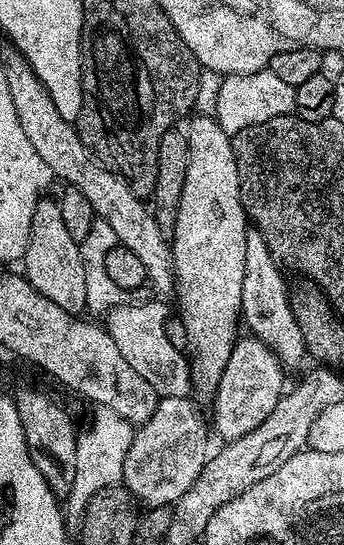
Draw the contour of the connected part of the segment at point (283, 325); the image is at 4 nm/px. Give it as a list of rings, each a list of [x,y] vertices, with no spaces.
[[[258,229],[248,230],[246,247],[240,320],[245,320],[245,325],[249,328],[246,330],[258,337],[281,360],[286,370],[292,371],[300,367],[301,360],[307,357],[307,350],[303,333],[299,331],[299,323],[289,302],[291,289],[290,286],[285,286],[286,274],[267,249],[267,243]]]

